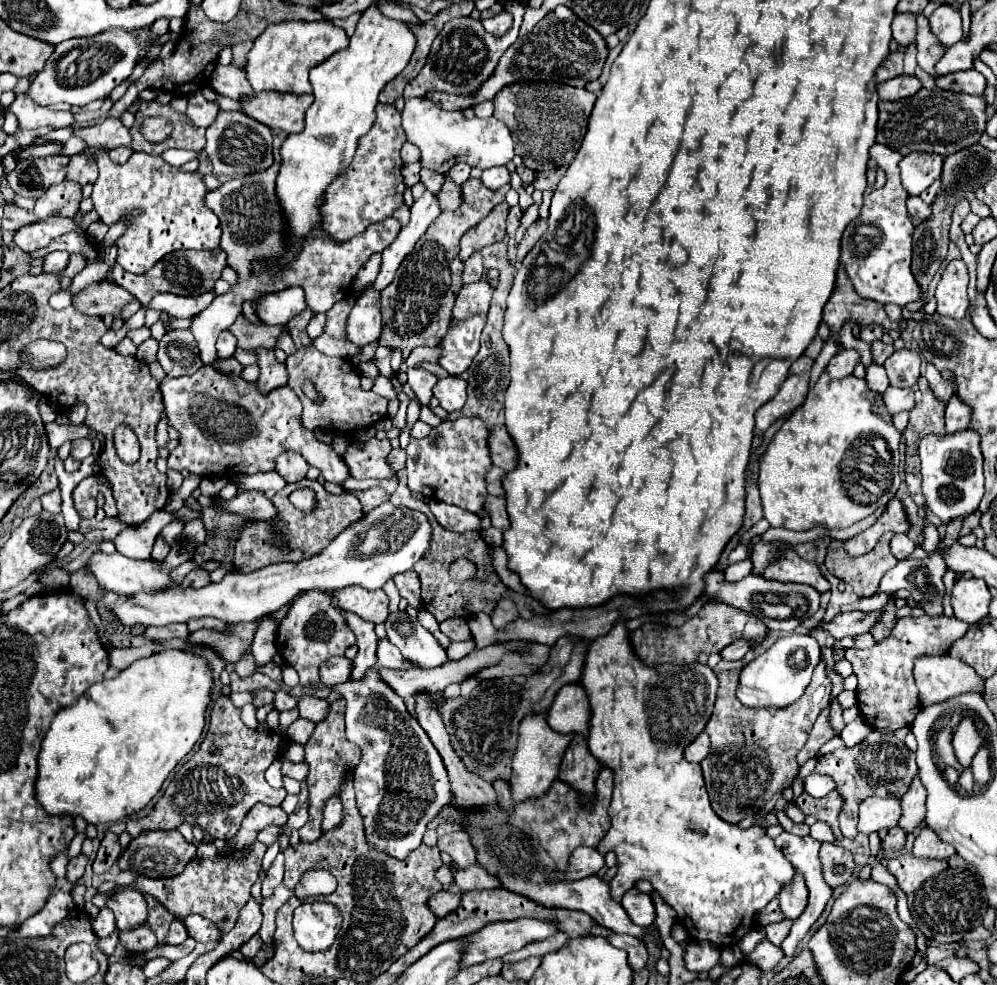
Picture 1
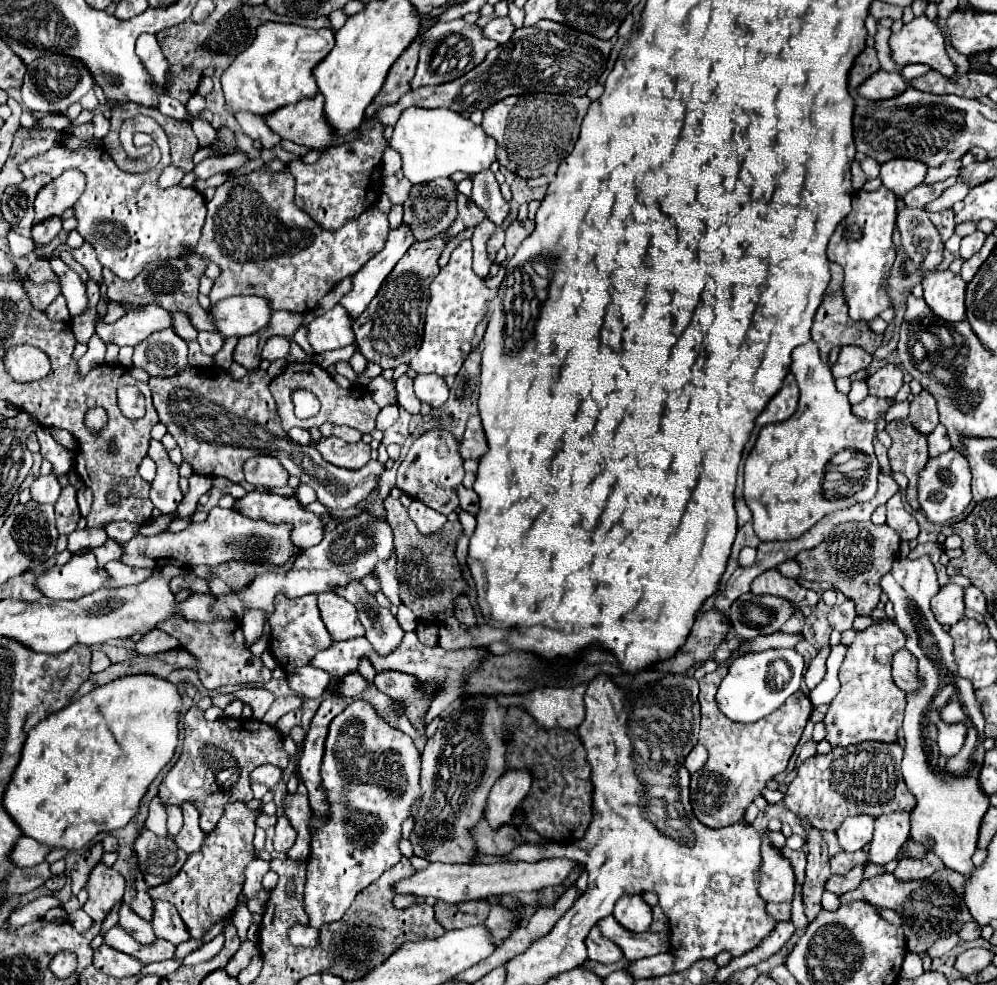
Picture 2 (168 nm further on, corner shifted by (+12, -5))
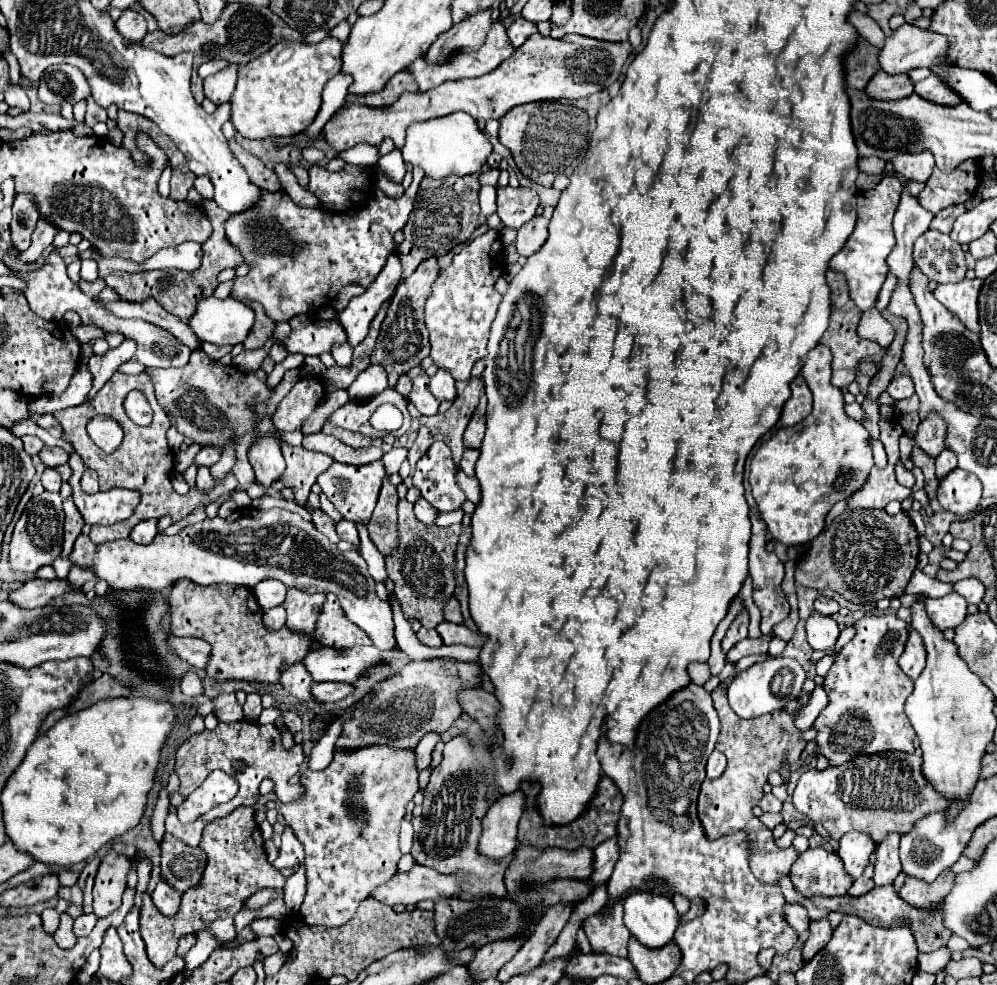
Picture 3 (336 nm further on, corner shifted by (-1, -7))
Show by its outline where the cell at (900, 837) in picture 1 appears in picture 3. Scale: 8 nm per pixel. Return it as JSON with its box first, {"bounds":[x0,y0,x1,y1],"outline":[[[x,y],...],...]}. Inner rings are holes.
{"bounds":[792,849,854,897],"outline":[[[808,849],[792,865],[792,883],[806,897],[812,895],[846,895],[854,879],[844,875],[844,865],[836,853],[826,849]]]}

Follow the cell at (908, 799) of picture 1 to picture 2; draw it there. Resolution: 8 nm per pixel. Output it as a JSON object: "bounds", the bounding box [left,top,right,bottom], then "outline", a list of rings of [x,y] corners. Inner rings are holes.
{"bounds":[869,813,909,865],"outline":[[[893,813],[875,819],[873,841],[869,843],[869,863],[885,865],[899,853],[899,845],[909,837],[909,815]]]}

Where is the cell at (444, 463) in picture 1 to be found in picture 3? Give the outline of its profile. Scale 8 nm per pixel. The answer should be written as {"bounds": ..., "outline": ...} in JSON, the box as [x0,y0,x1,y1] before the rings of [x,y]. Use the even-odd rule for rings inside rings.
{"bounds":[414,441,466,511],"outline":[[[436,441],[416,463],[414,485],[438,511],[456,511],[466,501],[464,491],[458,487],[458,471],[460,467],[454,463],[446,443]]]}

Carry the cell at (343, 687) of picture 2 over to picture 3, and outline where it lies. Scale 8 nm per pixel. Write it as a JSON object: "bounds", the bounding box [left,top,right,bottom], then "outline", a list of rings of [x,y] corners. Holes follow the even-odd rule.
{"bounds":[312,683,356,703],"outline":[[[314,683],[312,685],[312,693],[314,693],[316,701],[320,701],[320,703],[340,701],[354,691],[356,691],[356,687],[352,683]]]}

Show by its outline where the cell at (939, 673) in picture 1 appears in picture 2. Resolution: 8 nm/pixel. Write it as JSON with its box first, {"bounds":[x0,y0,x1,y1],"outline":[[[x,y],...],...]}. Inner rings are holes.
{"bounds":[893,649,915,691],"outline":[[[899,649],[893,655],[893,679],[897,683],[899,689],[903,691],[911,691],[915,689],[915,657],[911,657],[911,653],[907,649]]]}

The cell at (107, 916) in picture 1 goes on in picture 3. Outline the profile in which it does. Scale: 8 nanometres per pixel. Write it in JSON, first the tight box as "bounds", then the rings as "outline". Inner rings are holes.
{"bounds":[74,913,98,937],"outline":[[[90,913],[90,915],[80,915],[80,917],[74,921],[74,933],[76,933],[76,937],[88,935],[88,933],[94,929],[96,921],[98,921],[98,917],[96,917],[94,913]]]}

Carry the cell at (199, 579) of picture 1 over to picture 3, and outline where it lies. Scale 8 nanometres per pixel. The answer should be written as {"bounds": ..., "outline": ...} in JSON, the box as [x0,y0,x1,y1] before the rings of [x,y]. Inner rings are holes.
{"bounds":[170,579,308,683],"outline":[[[180,579],[172,587],[170,597],[172,622],[170,632],[178,637],[198,637],[210,643],[212,655],[206,675],[214,681],[248,681],[248,683],[280,683],[280,671],[284,665],[292,665],[304,659],[308,653],[308,637],[280,629],[276,633],[266,631],[262,623],[262,609],[256,597],[246,587],[200,587],[190,579]]]}

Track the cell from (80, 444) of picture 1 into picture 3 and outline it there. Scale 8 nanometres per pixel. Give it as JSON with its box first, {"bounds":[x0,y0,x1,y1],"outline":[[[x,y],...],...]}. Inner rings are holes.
{"bounds":[40,447,68,465],"outline":[[[48,447],[48,449],[42,449],[40,451],[40,457],[46,465],[62,465],[62,463],[68,463],[68,453],[62,449],[62,447]]]}

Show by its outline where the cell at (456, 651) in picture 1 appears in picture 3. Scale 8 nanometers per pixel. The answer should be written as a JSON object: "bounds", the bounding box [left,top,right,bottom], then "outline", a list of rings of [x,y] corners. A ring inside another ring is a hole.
{"bounds":[436,621,486,647],"outline":[[[448,621],[440,623],[436,627],[436,631],[440,633],[440,637],[446,645],[458,645],[460,643],[460,645],[468,645],[468,647],[482,647],[486,643],[484,635],[480,635],[478,631],[470,631],[464,625],[456,625],[456,623],[448,623]]]}

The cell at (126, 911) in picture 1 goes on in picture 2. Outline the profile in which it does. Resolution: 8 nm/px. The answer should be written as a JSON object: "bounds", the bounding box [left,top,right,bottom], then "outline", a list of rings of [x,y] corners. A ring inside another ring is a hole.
{"bounds":[83,861,125,921],"outline":[[[103,861],[91,871],[89,881],[85,885],[89,899],[83,905],[83,911],[93,921],[103,921],[105,915],[111,911],[111,907],[123,899],[123,889],[125,889],[125,879],[121,873],[115,869],[107,867]]]}

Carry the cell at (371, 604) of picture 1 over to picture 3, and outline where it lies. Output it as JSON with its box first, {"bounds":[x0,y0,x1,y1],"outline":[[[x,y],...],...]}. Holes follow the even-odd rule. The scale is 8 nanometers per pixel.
{"bounds":[316,595,372,649],"outline":[[[326,595],[324,609],[316,623],[316,639],[326,647],[348,649],[354,645],[372,645],[372,639],[360,631],[342,611],[336,595]]]}

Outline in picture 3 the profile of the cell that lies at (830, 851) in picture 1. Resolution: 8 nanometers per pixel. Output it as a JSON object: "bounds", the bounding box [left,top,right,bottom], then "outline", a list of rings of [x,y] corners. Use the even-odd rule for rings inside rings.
{"bounds":[848,865,874,897],"outline":[[[868,865],[864,869],[864,873],[860,875],[860,879],[856,879],[852,883],[852,887],[848,889],[848,895],[852,897],[860,897],[860,895],[866,895],[870,889],[874,889],[874,883],[872,883],[872,871],[874,871],[874,865]]]}

